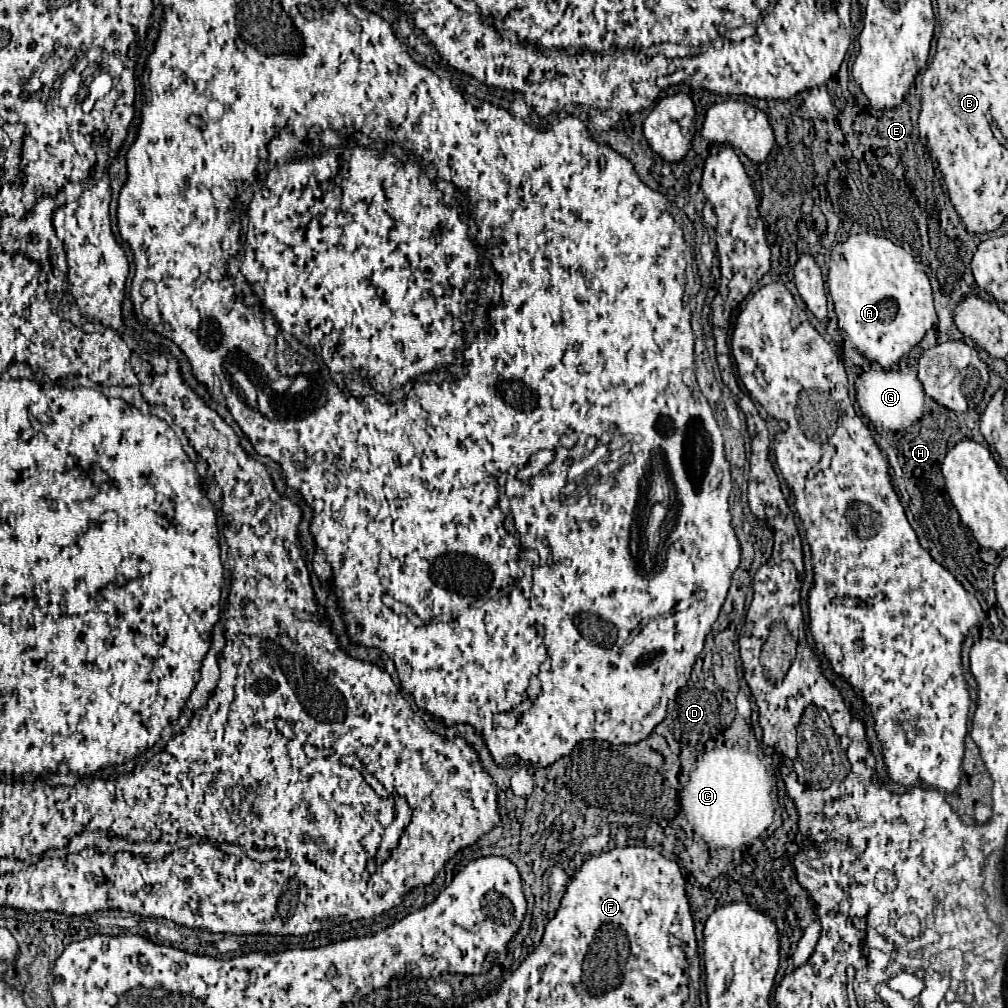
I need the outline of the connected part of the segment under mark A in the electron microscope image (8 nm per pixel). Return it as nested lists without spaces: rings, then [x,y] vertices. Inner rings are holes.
[[[862,233],[848,237],[848,241],[844,243],[838,243],[830,253],[828,293],[834,301],[838,327],[848,333],[850,341],[866,359],[878,363],[882,369],[896,369],[900,357],[916,347],[926,331],[932,329],[936,323],[932,287],[926,273],[920,271],[918,261],[910,253],[906,253],[902,247],[894,245],[886,237]]]

